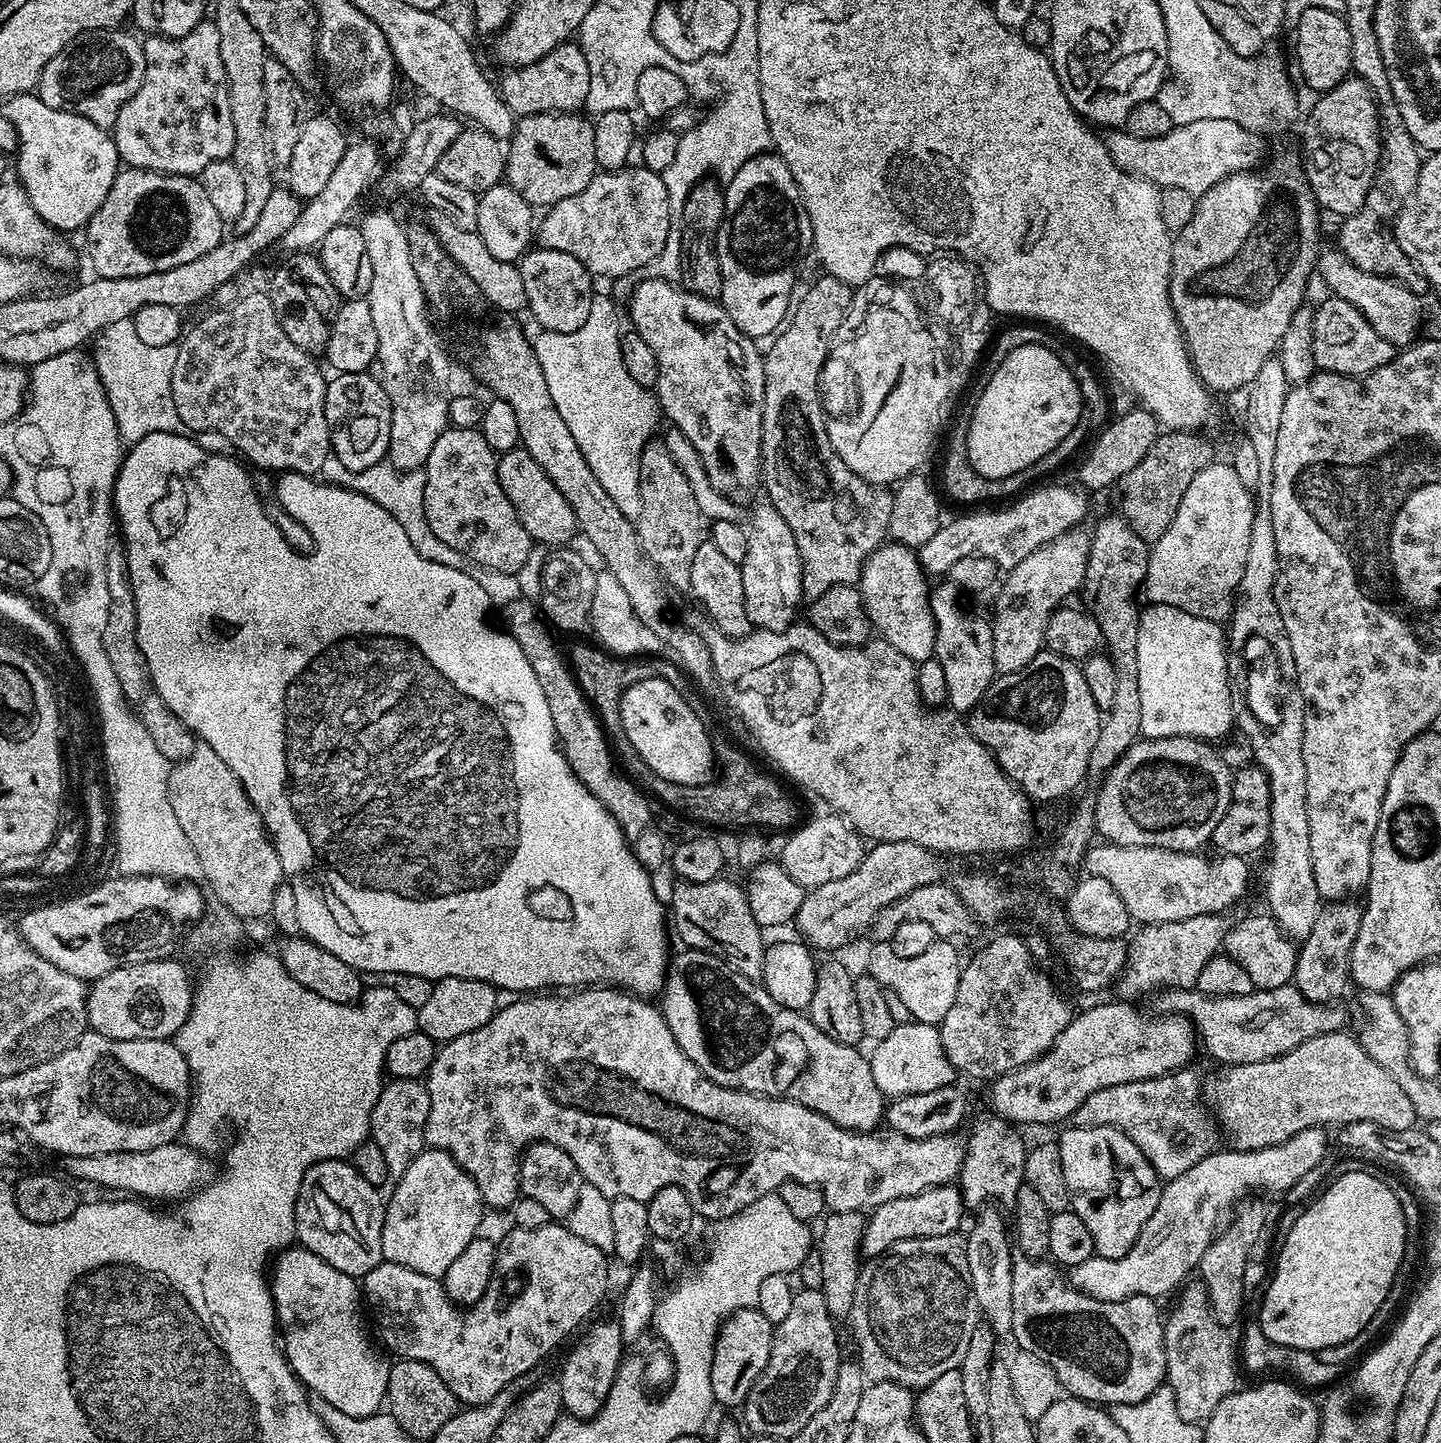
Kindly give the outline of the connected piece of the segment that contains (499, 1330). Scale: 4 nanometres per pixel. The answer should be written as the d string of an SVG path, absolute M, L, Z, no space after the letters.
M549 1222L546 1226L542 1226L538 1230L526 1230L525 1228L513 1227L512 1233L503 1241L499 1241L496 1250L496 1270L494 1273L494 1284L498 1289L500 1287L500 1305L492 1308L492 1299L494 1298L491 1291L482 1294L482 1298L477 1304L465 1307L461 1310L457 1304L446 1294L443 1283L437 1277L427 1276L426 1274L418 1274L418 1270L410 1270L406 1266L398 1266L397 1264L389 1264L382 1262L378 1266L374 1266L374 1270L370 1270L362 1278L362 1296L372 1307L372 1316L376 1319L376 1328L380 1331L379 1343L389 1348L393 1352L393 1357L402 1360L417 1360L418 1362L426 1362L426 1366L430 1366L441 1376L443 1380L450 1386L450 1390L456 1395L457 1401L461 1405L471 1406L473 1404L485 1404L490 1402L490 1398L494 1398L494 1394L498 1394L503 1388L508 1387L519 1376L527 1376L533 1371L539 1360L544 1360L596 1307L600 1304L600 1299L604 1296L604 1291L608 1288L608 1260L609 1257L602 1251L598 1250L598 1246L590 1246L590 1242L585 1242L583 1238L578 1238L574 1234L570 1234L570 1230L563 1223Z

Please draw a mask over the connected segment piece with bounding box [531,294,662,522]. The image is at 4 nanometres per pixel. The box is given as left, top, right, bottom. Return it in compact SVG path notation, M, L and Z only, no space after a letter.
M593 295L590 314L586 317L583 326L578 326L578 330L574 330L570 334L540 330L537 331L537 336L531 337L531 341L534 354L542 366L542 374L546 374L546 390L550 390L550 398L554 398L554 406L558 406L558 414L562 414L562 422L566 422L566 426L570 426L570 434L574 434L574 442L578 442L578 450L582 450L586 462L590 462L590 470L594 470L598 482L602 482L602 487L606 489L606 494L610 494L610 498L614 498L614 503L618 505L618 510L622 510L622 514L626 514L626 518L634 522L642 514L642 494L640 493L640 479L638 478L640 455L648 441L653 439L655 432L652 431L656 428L656 419L661 419L662 412L658 407L657 397L649 389L638 386L638 382L634 382L634 378L630 378L630 374L626 374L626 366L622 362L622 350L620 349L622 327L620 328L620 316L616 313L615 302L617 303L617 301L611 295L609 296Z

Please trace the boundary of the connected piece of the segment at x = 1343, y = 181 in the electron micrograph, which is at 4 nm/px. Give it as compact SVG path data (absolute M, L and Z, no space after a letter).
M1355 78L1344 80L1338 87L1331 88L1328 92L1323 93L1317 100L1320 101L1309 110L1308 117L1304 120L1304 133L1300 136L1298 155L1304 169L1304 179L1308 181L1308 185L1314 194L1317 205L1319 205L1323 211L1325 208L1326 211L1333 212L1336 218L1343 218L1354 214L1358 210L1358 206L1362 206L1362 202L1366 202L1366 194L1372 188L1372 180L1376 177L1376 170L1380 163L1380 129L1378 127L1378 117L1376 115L1376 102L1372 99L1372 92L1366 86L1366 82Z

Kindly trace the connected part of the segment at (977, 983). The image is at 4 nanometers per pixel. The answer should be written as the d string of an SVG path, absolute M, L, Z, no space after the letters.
M996 936L985 948L980 948L960 970L958 994L954 994L954 1006L950 1006L946 1018L938 1025L942 1038L942 1050L950 1058L957 1073L977 1076L985 1082L1024 1067L1034 1062L1062 1034L1070 1019L1068 1004L1064 996L1048 981L1044 974L1036 974L1032 980L1033 969L1025 941L1019 936Z

